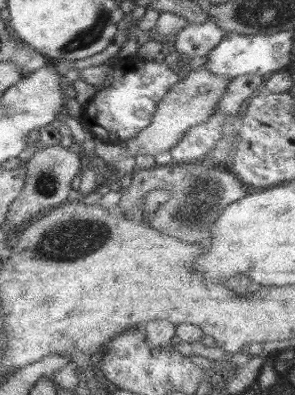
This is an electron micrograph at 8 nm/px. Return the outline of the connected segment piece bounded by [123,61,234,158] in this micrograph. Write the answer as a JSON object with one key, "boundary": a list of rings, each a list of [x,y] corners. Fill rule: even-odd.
{"boundary":[[[201,61],[201,65],[194,64],[190,72],[184,74],[182,80],[166,92],[166,96],[162,96],[151,122],[134,138],[123,141],[126,154],[130,158],[135,158],[140,154],[142,156],[146,156],[146,154],[156,156],[160,152],[168,152],[168,150],[174,148],[174,145],[178,144],[178,140],[186,134],[188,128],[206,122],[214,114],[214,108],[218,108],[230,80],[234,80],[234,77],[216,75],[208,67],[203,66],[203,61]]]}

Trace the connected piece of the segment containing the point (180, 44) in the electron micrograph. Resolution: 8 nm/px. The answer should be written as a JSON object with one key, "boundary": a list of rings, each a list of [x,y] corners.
{"boundary":[[[215,22],[189,23],[176,35],[173,47],[196,63],[214,50],[224,36],[225,30]]]}

